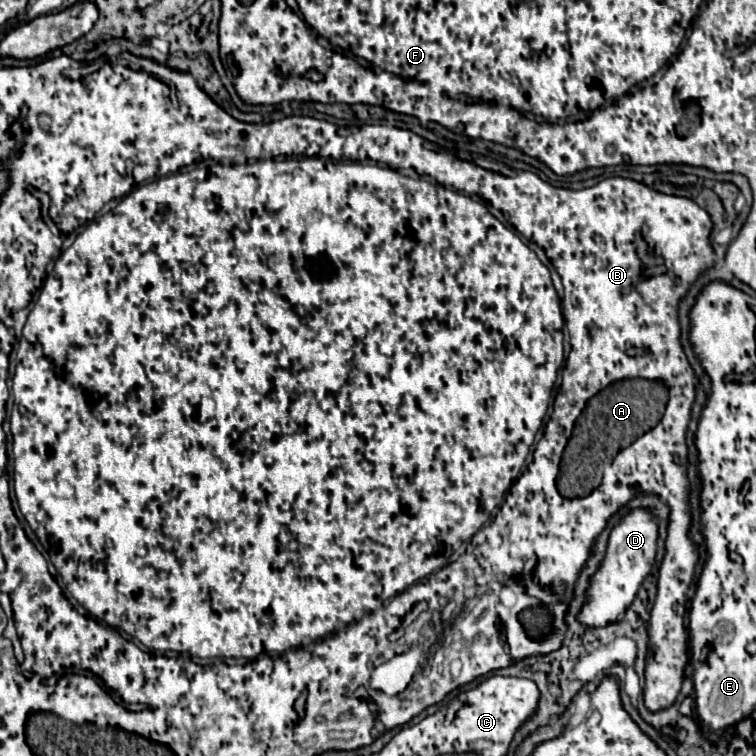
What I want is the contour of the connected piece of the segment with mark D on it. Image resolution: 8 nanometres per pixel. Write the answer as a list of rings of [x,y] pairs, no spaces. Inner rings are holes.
[[[636,508],[622,516],[622,520],[610,530],[608,546],[604,560],[596,574],[588,580],[590,586],[586,588],[586,602],[578,612],[578,622],[586,628],[604,628],[618,620],[620,614],[636,598],[636,592],[644,578],[651,573],[656,556],[656,540],[658,540],[658,522],[650,508]]]

